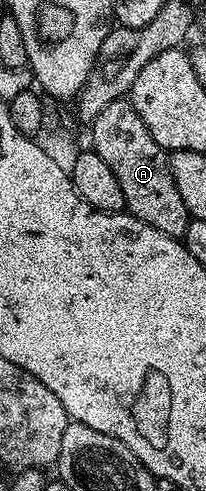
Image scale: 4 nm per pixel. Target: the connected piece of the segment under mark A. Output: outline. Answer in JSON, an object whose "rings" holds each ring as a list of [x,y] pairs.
{"rings":[[[128,98],[116,99],[91,124],[93,143],[91,150],[115,173],[119,186],[123,188],[125,211],[134,215],[139,221],[167,233],[172,239],[181,239],[189,228],[190,218],[179,189],[175,189],[175,177],[171,177],[169,155],[164,147],[151,137],[151,129],[143,125],[139,113],[135,113]]]}

